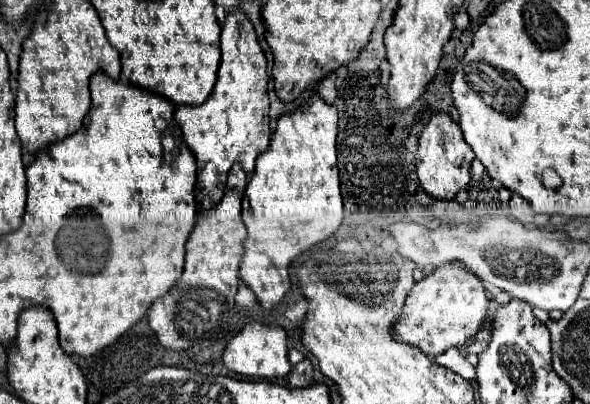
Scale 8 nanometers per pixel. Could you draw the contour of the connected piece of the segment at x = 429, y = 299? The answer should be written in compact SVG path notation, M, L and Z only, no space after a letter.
M447 263L413 285L403 307L403 315L395 323L395 333L401 341L421 347L425 355L435 357L445 353L449 347L463 349L481 329L487 309L489 297L481 279L461 263Z

